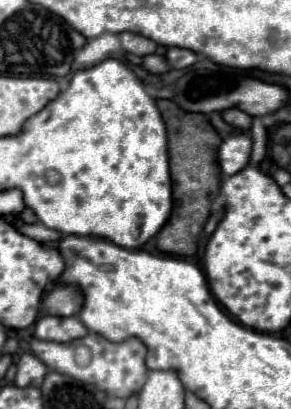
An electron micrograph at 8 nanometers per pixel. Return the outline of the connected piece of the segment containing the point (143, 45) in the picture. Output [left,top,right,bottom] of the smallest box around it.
[119,33,157,57]

